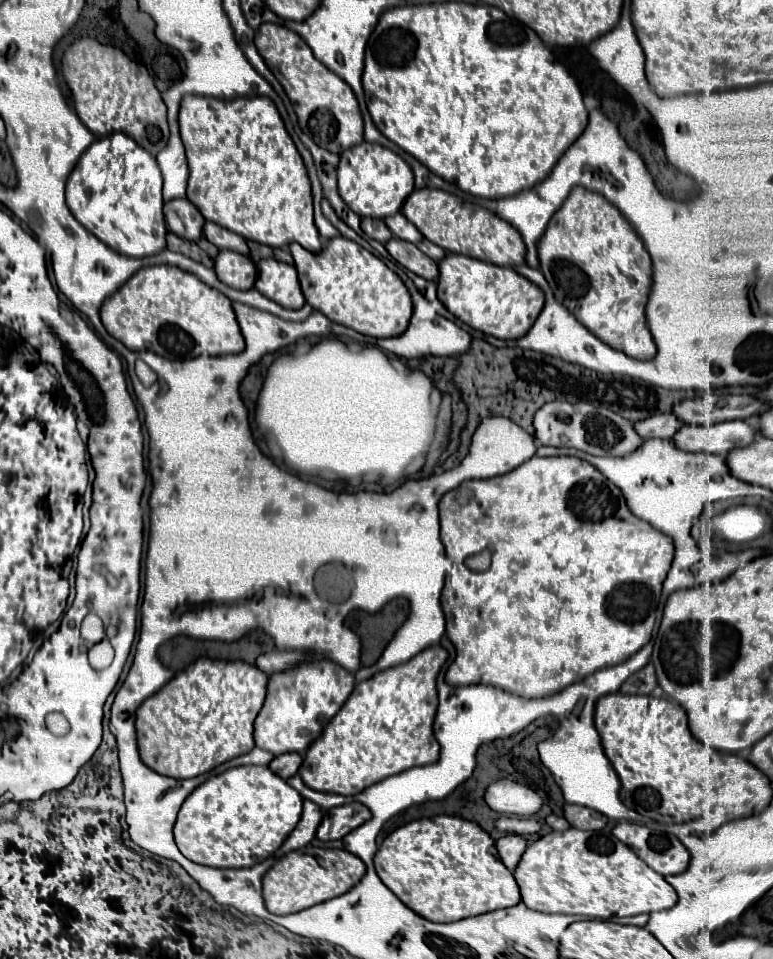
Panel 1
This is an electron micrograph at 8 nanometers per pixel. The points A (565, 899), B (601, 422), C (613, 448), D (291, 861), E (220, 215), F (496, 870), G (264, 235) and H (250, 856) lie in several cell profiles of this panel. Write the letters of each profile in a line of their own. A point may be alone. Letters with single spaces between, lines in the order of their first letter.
A
B C
D
E G
F
H

